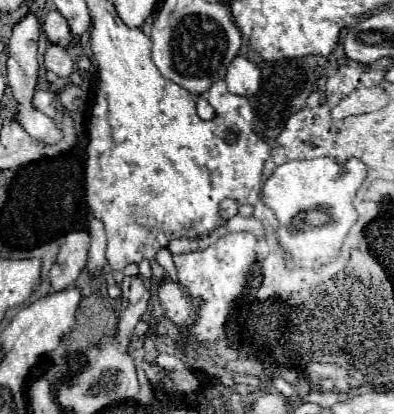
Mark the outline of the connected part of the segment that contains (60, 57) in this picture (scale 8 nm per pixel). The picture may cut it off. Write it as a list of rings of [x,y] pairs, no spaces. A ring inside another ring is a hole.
[[[51,45],[45,51],[45,67],[47,71],[53,71],[57,77],[69,77],[73,73],[73,59],[69,57],[67,49]]]

